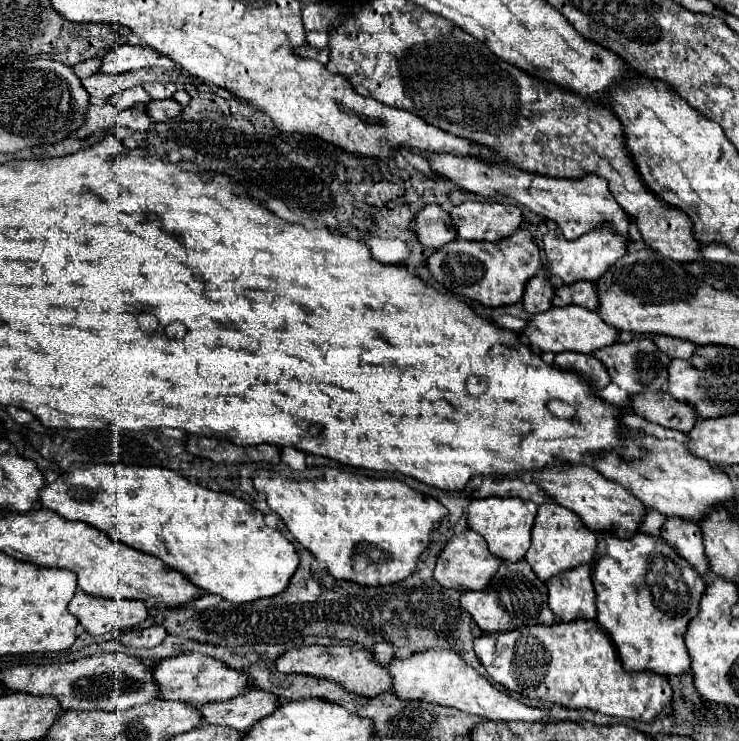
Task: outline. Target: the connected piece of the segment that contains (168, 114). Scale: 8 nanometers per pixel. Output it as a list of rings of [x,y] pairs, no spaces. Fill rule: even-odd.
[[[168,98],[168,100],[150,100],[146,104],[146,112],[148,112],[148,116],[152,120],[166,122],[166,120],[178,116],[182,112],[182,106],[176,100],[172,100],[172,98]]]

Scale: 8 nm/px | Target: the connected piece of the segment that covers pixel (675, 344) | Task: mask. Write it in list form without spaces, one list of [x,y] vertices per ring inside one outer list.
[[[654,336],[652,340],[670,358],[688,358],[688,356],[692,356],[692,352],[696,348],[694,342],[680,340],[680,338],[670,338],[670,336]]]

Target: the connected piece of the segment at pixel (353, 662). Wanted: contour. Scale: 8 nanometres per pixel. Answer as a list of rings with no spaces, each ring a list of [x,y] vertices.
[[[300,646],[292,648],[276,660],[276,668],[280,672],[298,672],[298,674],[312,674],[316,678],[334,680],[348,690],[362,694],[362,696],[378,696],[382,692],[392,690],[392,676],[390,670],[374,660],[374,654],[366,648],[356,650],[354,646]]]

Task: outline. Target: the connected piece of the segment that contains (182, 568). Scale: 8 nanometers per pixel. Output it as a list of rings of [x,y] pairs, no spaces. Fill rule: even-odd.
[[[80,464],[80,466],[74,466],[70,468],[70,486],[64,482],[64,478],[60,476],[56,482],[52,484],[46,484],[40,492],[40,502],[44,508],[60,514],[62,518],[68,518],[68,520],[80,520],[80,522],[86,522],[90,526],[96,526],[98,530],[106,532],[108,536],[112,536],[116,542],[122,542],[122,544],[128,544],[140,552],[146,552],[146,554],[152,554],[156,558],[160,558],[164,564],[168,564],[170,568],[182,572],[192,584],[196,584],[198,588],[202,588],[204,592],[210,592],[210,594],[218,594],[220,598],[224,598],[226,602],[232,602],[232,604],[244,604],[244,602],[252,602],[252,600],[258,600],[258,598],[268,598],[268,596],[276,596],[280,594],[288,580],[292,578],[292,572],[296,572],[298,568],[298,554],[294,550],[294,544],[278,530],[278,528],[270,528],[266,526],[264,522],[264,514],[260,510],[256,510],[252,504],[244,502],[242,498],[236,498],[234,494],[226,494],[226,492],[214,492],[214,490],[208,490],[200,484],[192,484],[188,482],[184,476],[180,476],[178,472],[172,472],[168,468],[160,468],[160,466],[132,466],[132,464]]]

